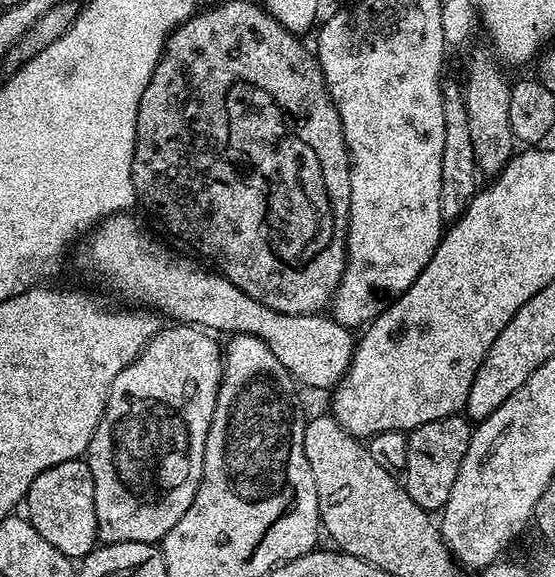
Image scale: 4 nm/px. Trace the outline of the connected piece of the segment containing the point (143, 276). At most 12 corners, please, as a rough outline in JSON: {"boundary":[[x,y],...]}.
{"boundary":[[140,231],[87,235],[80,262],[176,324],[252,334],[297,383],[327,391],[354,334],[279,314]]}

